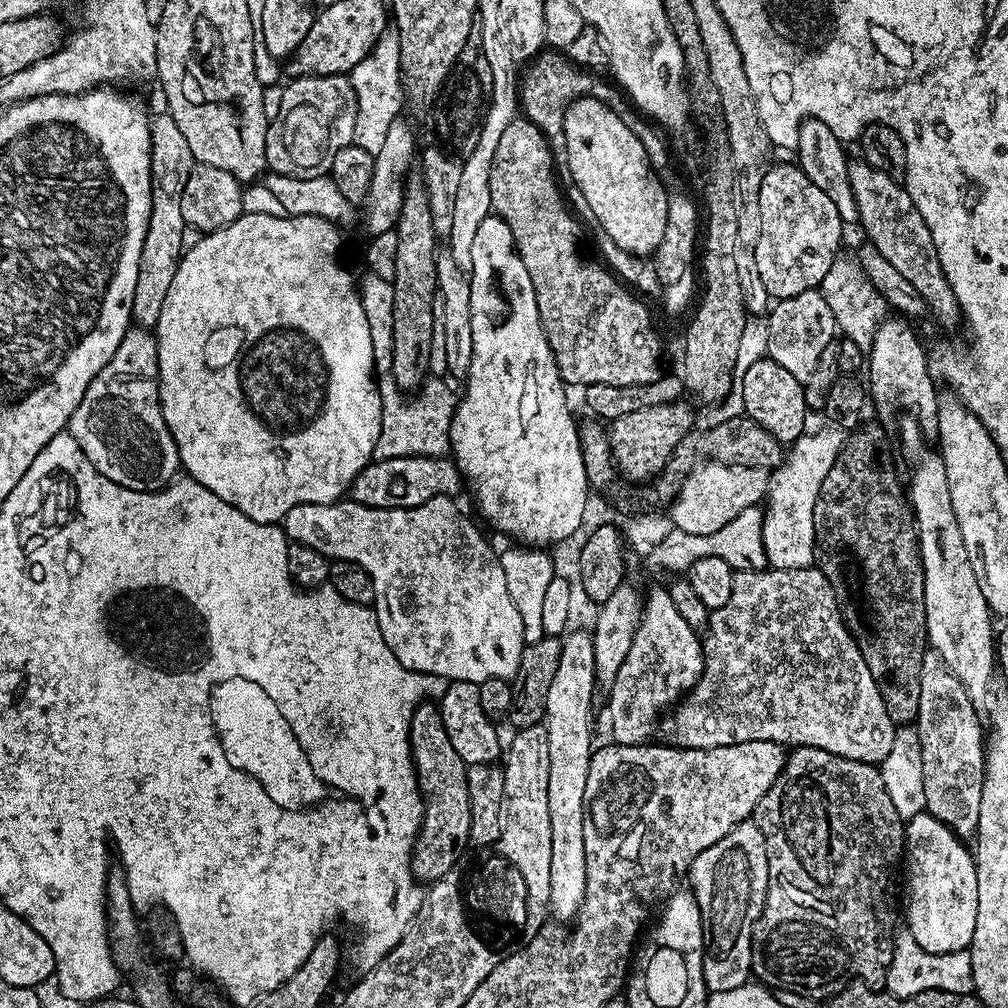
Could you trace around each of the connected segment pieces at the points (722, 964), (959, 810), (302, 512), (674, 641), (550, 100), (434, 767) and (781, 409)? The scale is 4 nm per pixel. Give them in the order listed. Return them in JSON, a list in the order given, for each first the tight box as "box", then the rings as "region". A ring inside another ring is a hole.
[{"box":[690,819,768,993],"region":[[[755,819],[743,820],[730,834],[726,834],[714,846],[702,850],[694,858],[690,869],[690,891],[698,902],[700,917],[704,923],[704,985],[709,993],[734,990],[749,983],[752,976],[752,931],[756,919],[764,912],[764,899],[768,897],[768,859],[766,842]]]},{"box":[914,654,986,838],"region":[[[935,654],[925,655],[920,671],[920,693],[918,694],[918,714],[914,721],[914,727],[918,734],[920,743],[920,753],[922,754],[922,774],[924,775],[924,785],[926,786],[926,810],[934,818],[942,821],[950,831],[961,838],[975,837],[978,830],[978,818],[980,817],[980,807],[982,806],[982,786],[984,785],[984,753],[986,751],[986,728],[980,725],[980,716],[977,705],[973,704],[970,694],[962,686],[962,682],[940,661]]]},{"box":[282,496,525,685],"region":[[[439,496],[438,498],[430,498],[430,502],[422,502],[422,506],[414,506],[413,508],[371,508],[351,502],[299,504],[294,506],[294,510],[290,510],[284,515],[282,527],[289,541],[310,546],[332,560],[353,560],[354,563],[366,570],[366,574],[370,574],[376,595],[374,618],[377,621],[383,621],[384,634],[404,664],[411,665],[419,672],[425,672],[437,678],[445,676],[445,681],[448,682],[461,680],[479,685],[482,681],[490,678],[511,681],[518,670],[518,662],[522,658],[522,650],[525,646],[522,615],[519,614],[518,608],[511,600],[510,593],[506,588],[506,577],[500,565],[497,549],[494,550],[488,545],[487,538],[476,529],[475,522],[470,517],[464,516],[463,510],[456,503],[457,501],[453,497]]]},{"box":[608,587,704,744],"region":[[[667,587],[653,590],[642,604],[642,619],[636,628],[636,637],[630,646],[630,654],[618,670],[612,692],[608,696],[608,716],[612,719],[611,739],[618,744],[643,744],[652,732],[652,723],[660,716],[663,708],[671,709],[685,694],[692,691],[704,673],[704,649],[698,632],[686,624],[685,618],[678,614],[671,601]]]},{"box":[518,51,642,177],"region":[[[541,51],[525,68],[528,69],[525,72],[523,69],[518,80],[518,104],[527,120],[534,122],[534,126],[538,126],[538,130],[542,130],[542,134],[548,139],[557,177],[568,176],[568,155],[564,149],[566,138],[562,135],[562,113],[578,98],[589,96],[604,101],[606,106],[610,106],[610,110],[614,110],[624,119],[630,130],[637,132],[637,125],[642,121],[642,116],[627,95],[615,83],[607,84],[595,71],[573,64],[563,51]]]},{"box":[412,702,470,882],"region":[[[425,702],[420,704],[414,710],[412,715],[412,761],[416,763],[416,781],[420,784],[420,794],[424,797],[424,816],[420,819],[420,830],[416,833],[416,842],[412,845],[412,875],[420,882],[431,882],[442,878],[451,870],[452,867],[461,859],[460,851],[464,847],[469,847],[470,841],[470,794],[468,793],[468,770],[462,758],[458,758],[458,750],[454,750],[454,746],[450,742],[450,737],[446,735],[446,726],[442,726],[442,718],[440,717],[439,707],[435,703]]]},{"box":[740,358,810,446],"region":[[[765,358],[754,362],[750,370],[746,370],[746,378],[742,378],[740,391],[743,415],[750,417],[758,426],[762,426],[781,444],[788,446],[790,442],[799,441],[805,435],[804,419],[810,416],[810,409],[804,401],[804,385],[790,370],[782,370],[778,362]]]}]

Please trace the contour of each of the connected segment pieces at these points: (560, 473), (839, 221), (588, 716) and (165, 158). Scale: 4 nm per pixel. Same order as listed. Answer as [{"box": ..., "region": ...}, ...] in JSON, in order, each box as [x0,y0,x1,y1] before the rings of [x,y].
[{"box":[448,214,590,546],"region":[[[490,214],[488,217],[486,217],[486,219],[484,219],[482,226],[478,226],[478,234],[474,234],[474,254],[472,255],[472,271],[470,273],[470,279],[472,282],[472,285],[470,286],[470,330],[474,334],[474,354],[472,355],[472,365],[470,366],[470,370],[468,371],[466,377],[466,383],[468,383],[468,385],[466,385],[464,388],[464,396],[462,392],[462,395],[459,397],[458,403],[456,405],[456,413],[454,414],[452,425],[448,431],[448,446],[450,449],[450,456],[451,459],[455,460],[456,468],[459,470],[461,477],[463,477],[463,479],[466,481],[467,487],[468,484],[470,487],[472,487],[472,492],[474,495],[476,495],[476,504],[478,507],[480,507],[481,514],[484,515],[485,518],[488,519],[498,531],[509,532],[509,534],[512,535],[514,539],[516,539],[513,541],[519,542],[524,546],[553,546],[558,542],[561,542],[562,538],[567,538],[570,536],[570,534],[574,534],[579,524],[582,522],[582,510],[585,509],[585,501],[588,494],[590,493],[590,485],[588,479],[586,478],[586,466],[582,462],[582,446],[580,445],[580,429],[578,427],[578,420],[575,420],[575,418],[572,417],[572,408],[570,405],[568,405],[567,394],[564,393],[564,391],[566,391],[564,379],[560,377],[560,371],[554,362],[554,354],[550,350],[550,342],[546,342],[546,334],[542,330],[542,322],[538,318],[538,302],[534,298],[534,286],[530,282],[530,274],[526,274],[526,266],[522,266],[522,258],[516,252],[516,243],[510,234],[510,226],[506,226],[506,222],[501,216]]]},{"box":[756,162,846,300],"region":[[[776,162],[762,178],[758,210],[762,214],[762,234],[756,247],[756,269],[769,297],[785,300],[794,298],[794,294],[819,289],[838,259],[836,251],[844,240],[846,228],[846,221],[838,214],[838,206],[834,206],[826,190],[814,186],[795,163]]]},{"box":[543,631,598,921],"region":[[[569,631],[562,640],[562,658],[558,662],[558,670],[554,679],[550,682],[550,691],[546,694],[546,710],[544,711],[543,725],[548,737],[546,743],[550,745],[550,912],[553,917],[560,920],[571,921],[580,911],[580,905],[584,902],[586,894],[586,850],[584,849],[584,795],[586,794],[586,774],[590,774],[590,758],[594,751],[592,744],[592,699],[596,696],[596,680],[598,684],[598,673],[596,670],[596,651],[591,635],[585,632]]]},{"box":[132,114,197,330],"region":[[[167,114],[153,115],[150,120],[150,178],[152,179],[152,197],[150,198],[150,218],[146,238],[142,242],[142,258],[138,258],[138,283],[134,285],[132,318],[145,330],[155,329],[158,314],[162,314],[162,302],[166,302],[166,293],[174,274],[180,265],[180,257],[185,251],[184,232],[186,225],[182,218],[182,190],[186,190],[186,181],[190,179],[197,165],[194,154],[190,154],[190,145],[178,130],[178,122]]]}]

